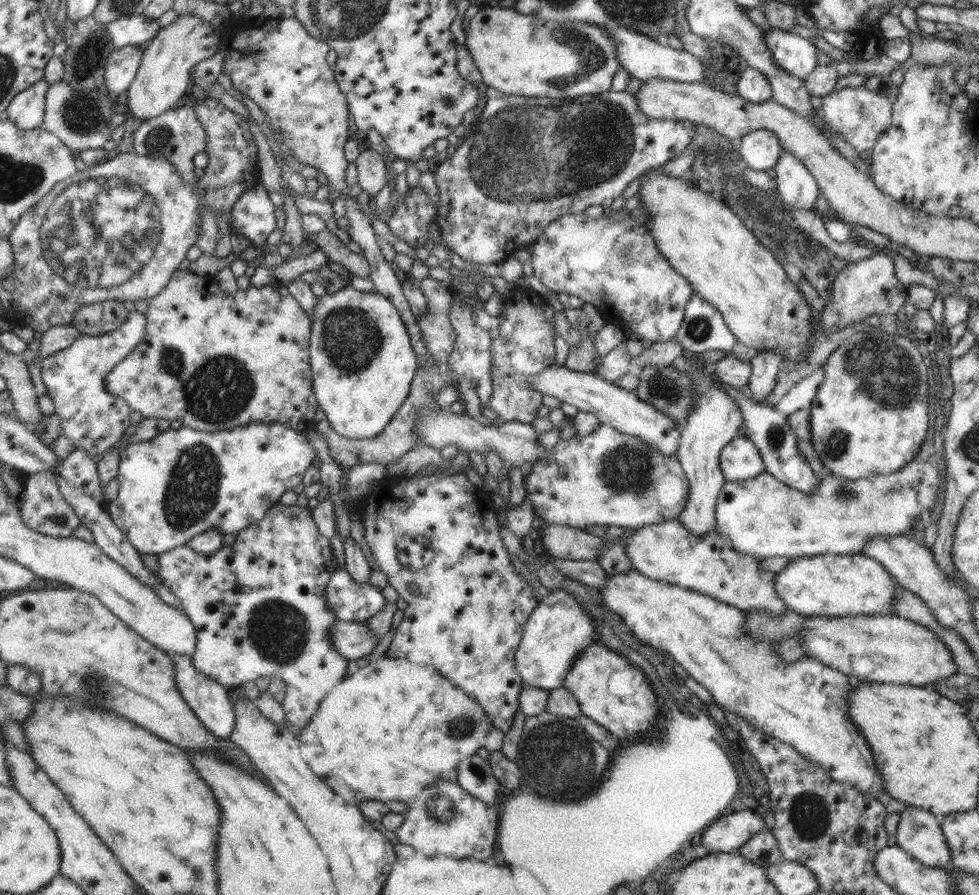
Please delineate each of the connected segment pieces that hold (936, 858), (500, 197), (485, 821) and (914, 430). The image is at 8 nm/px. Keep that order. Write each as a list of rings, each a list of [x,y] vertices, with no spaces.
[[[906,807],[900,814],[896,845],[929,867],[950,867],[951,852],[942,832],[941,823],[931,812]]]
[[[486,88],[485,106],[474,121],[474,133],[472,136],[466,135],[464,144],[458,146],[456,152],[451,158],[447,158],[437,166],[433,174],[434,182],[438,187],[438,205],[435,223],[438,224],[443,246],[450,248],[462,260],[475,262],[476,264],[496,264],[502,263],[508,256],[520,249],[524,249],[533,244],[543,232],[544,229],[554,222],[557,218],[565,214],[583,213],[588,206],[600,204],[603,207],[610,207],[612,202],[618,198],[628,188],[628,184],[634,178],[642,177],[646,172],[652,169],[658,169],[668,163],[675,156],[682,155],[690,146],[695,134],[692,126],[684,127],[680,120],[656,119],[650,118],[638,108],[638,101],[635,95],[621,92],[604,92],[602,94],[588,94],[584,96],[559,99],[550,97],[523,97],[510,94],[504,94],[503,91],[494,88]]]
[[[436,780],[408,802],[402,826],[394,831],[398,842],[433,857],[492,858],[496,848],[500,806],[489,805],[460,788],[457,782]]]
[[[884,324],[879,328],[866,327],[860,332],[855,332],[846,340],[843,340],[838,348],[831,352],[828,360],[823,364],[824,382],[820,384],[816,391],[814,400],[810,405],[810,428],[811,443],[818,460],[825,466],[826,471],[837,476],[837,478],[848,478],[858,480],[868,478],[871,474],[892,474],[895,470],[900,470],[912,461],[920,450],[920,445],[924,442],[928,434],[928,373],[927,367],[920,355],[920,351],[915,342],[910,340],[906,334],[898,335],[895,327]]]

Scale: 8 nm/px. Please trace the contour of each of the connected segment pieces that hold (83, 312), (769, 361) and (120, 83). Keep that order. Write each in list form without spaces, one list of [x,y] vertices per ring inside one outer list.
[[[106,300],[81,306],[74,313],[74,328],[90,336],[111,333],[127,321],[129,315],[121,301]]]
[[[754,350],[748,361],[751,364],[749,387],[752,391],[752,400],[759,402],[772,392],[783,356],[774,351]]]
[[[134,45],[124,46],[123,48],[114,50],[114,52],[110,54],[110,58],[108,58],[105,64],[106,68],[104,70],[106,70],[106,72],[104,72],[104,81],[106,81],[106,84],[103,88],[108,90],[111,96],[118,96],[128,91],[141,63],[141,52],[141,47]]]

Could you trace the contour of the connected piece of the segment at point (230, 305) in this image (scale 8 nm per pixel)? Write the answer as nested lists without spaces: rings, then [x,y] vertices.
[[[183,267],[170,277],[167,286],[160,294],[146,299],[146,302],[148,303],[148,308],[145,311],[147,333],[144,335],[142,342],[105,376],[106,390],[118,398],[122,398],[132,411],[139,412],[148,418],[160,417],[169,421],[180,420],[183,426],[206,432],[230,430],[249,422],[278,423],[305,434],[315,429],[320,410],[314,396],[312,371],[309,363],[311,317],[299,305],[299,302],[290,295],[287,286],[283,286],[282,283],[276,281],[276,283],[271,282],[261,288],[250,285],[247,290],[239,289],[234,295],[228,295],[228,293],[219,290],[213,277],[194,274]]]

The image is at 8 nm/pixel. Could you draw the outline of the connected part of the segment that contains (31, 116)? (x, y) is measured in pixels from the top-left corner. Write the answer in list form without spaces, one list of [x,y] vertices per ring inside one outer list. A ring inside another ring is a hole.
[[[42,78],[16,94],[7,106],[8,121],[24,130],[41,126],[45,115],[45,96],[50,85]]]

